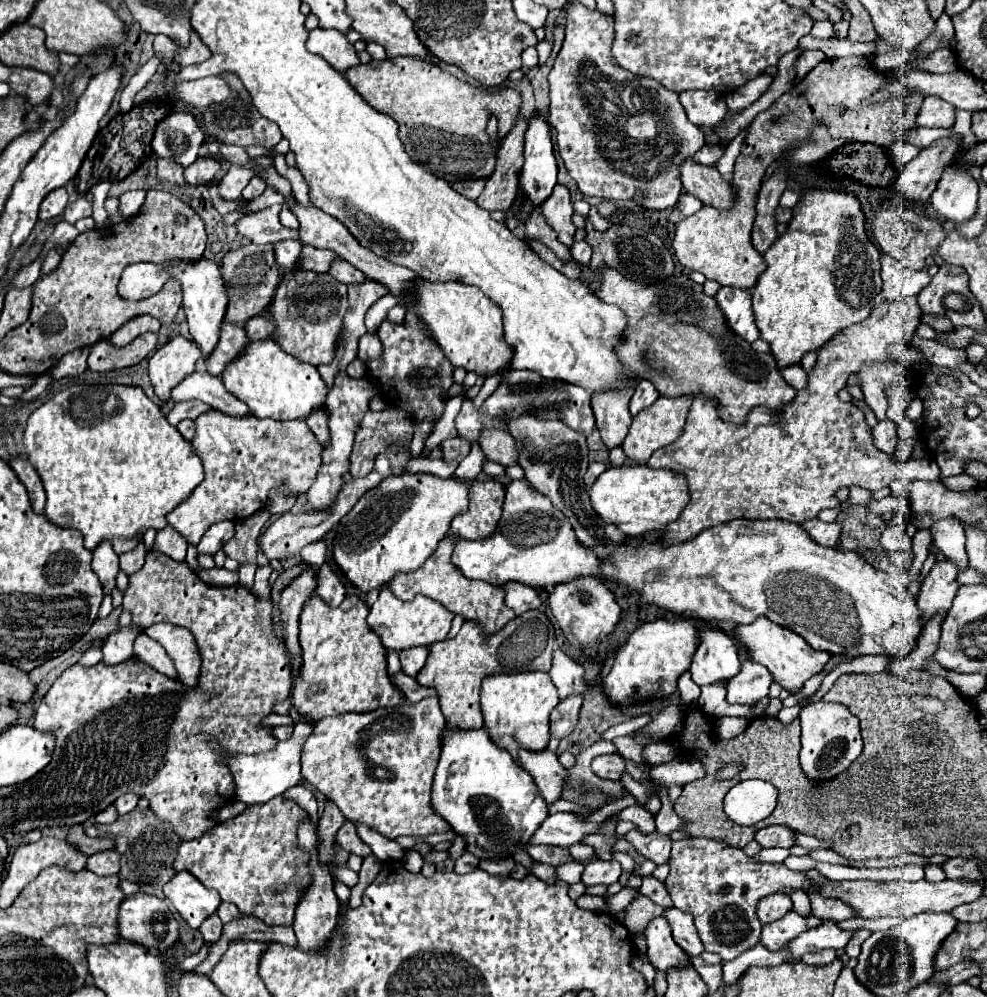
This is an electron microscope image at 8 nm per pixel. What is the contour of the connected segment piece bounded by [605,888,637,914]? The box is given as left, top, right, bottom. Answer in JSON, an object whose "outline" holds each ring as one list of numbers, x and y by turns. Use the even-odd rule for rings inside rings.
{"outline":[[623,888,621,892,613,894,613,896,607,896,607,904,605,904,605,912,609,914,617,914,619,910,623,910,635,896,637,892,631,890,631,888]]}

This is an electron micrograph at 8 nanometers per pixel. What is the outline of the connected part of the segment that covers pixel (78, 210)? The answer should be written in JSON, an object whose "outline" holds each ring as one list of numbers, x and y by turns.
{"outline":[[85,198,71,202,63,212,63,220,69,224,75,224,79,218,85,218,85,216,91,216,91,202]]}

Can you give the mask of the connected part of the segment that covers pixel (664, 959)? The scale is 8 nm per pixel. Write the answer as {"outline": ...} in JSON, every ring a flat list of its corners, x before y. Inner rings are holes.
{"outline":[[657,916,647,924,645,938,647,938,647,946,649,946,649,950,647,950,649,962,657,970,665,972,669,966,685,964,687,954,675,944,675,940,671,936,669,922,665,920,665,916]]}

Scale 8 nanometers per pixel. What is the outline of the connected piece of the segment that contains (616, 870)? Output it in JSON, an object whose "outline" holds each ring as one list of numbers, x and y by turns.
{"outline":[[593,860,585,868,585,872,581,876,581,882,585,886,595,886,595,884,609,886,609,884,613,884,613,882,619,880,621,872,623,870,621,870,621,864,617,860,609,860,609,862,605,862,605,860]]}

